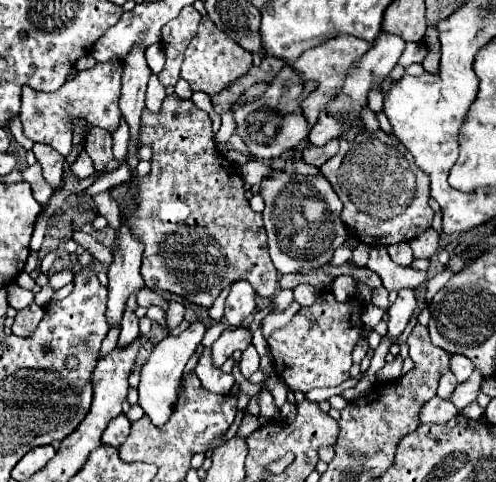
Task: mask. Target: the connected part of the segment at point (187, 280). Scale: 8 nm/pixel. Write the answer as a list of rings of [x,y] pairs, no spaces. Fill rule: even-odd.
[[[173,93],[173,95],[167,95],[167,97],[163,99],[159,113],[153,113],[153,111],[149,111],[149,109],[143,111],[143,115],[141,115],[141,131],[139,131],[137,139],[139,139],[141,145],[147,145],[147,147],[151,147],[151,151],[153,151],[153,155],[151,155],[151,171],[149,171],[149,175],[145,175],[145,177],[137,177],[137,179],[133,179],[133,181],[115,185],[115,187],[111,189],[111,197],[119,203],[119,207],[123,207],[125,199],[131,197],[131,193],[129,193],[131,187],[135,185],[135,189],[137,189],[135,209],[129,211],[129,213],[125,213],[123,217],[125,217],[127,225],[131,227],[133,237],[135,237],[139,243],[145,245],[143,265],[141,265],[141,275],[143,275],[143,279],[145,279],[145,285],[147,285],[149,289],[153,289],[153,291],[155,291],[155,289],[171,291],[171,293],[181,295],[183,299],[187,299],[187,301],[191,301],[191,303],[197,303],[197,305],[201,305],[201,307],[211,307],[211,305],[215,303],[215,299],[219,297],[219,293],[221,293],[227,285],[231,285],[231,283],[235,283],[235,281],[241,281],[241,279],[249,281],[249,283],[253,285],[253,289],[255,289],[261,297],[273,297],[273,295],[275,295],[275,289],[277,289],[277,269],[273,267],[273,263],[271,263],[271,259],[269,259],[267,233],[265,233],[265,227],[263,227],[263,215],[261,215],[261,213],[255,213],[255,211],[249,207],[249,201],[247,201],[247,197],[245,197],[245,189],[243,189],[243,179],[241,179],[241,175],[235,171],[235,167],[231,169],[231,163],[217,151],[215,141],[213,141],[213,125],[211,125],[209,115],[207,115],[205,111],[197,109],[197,107],[193,105],[193,101],[189,101],[189,99],[177,99],[177,95]]]

